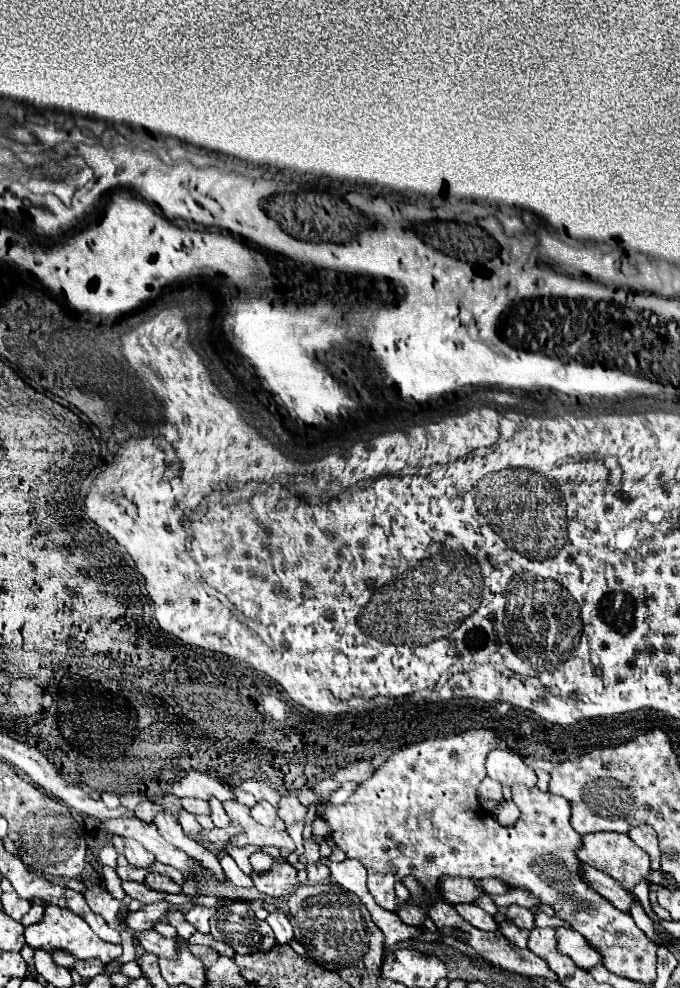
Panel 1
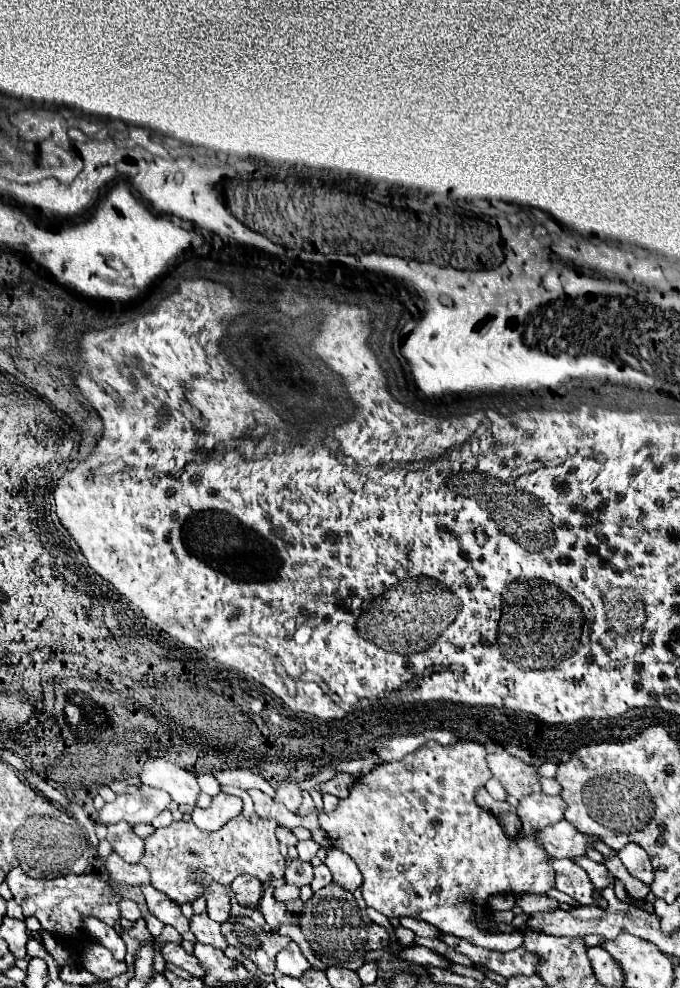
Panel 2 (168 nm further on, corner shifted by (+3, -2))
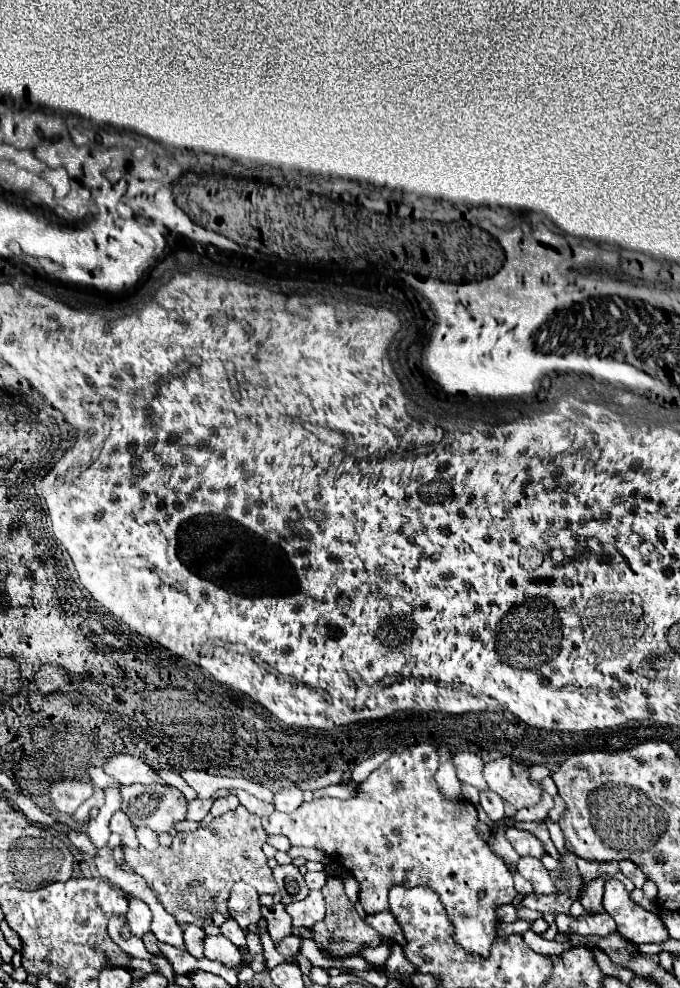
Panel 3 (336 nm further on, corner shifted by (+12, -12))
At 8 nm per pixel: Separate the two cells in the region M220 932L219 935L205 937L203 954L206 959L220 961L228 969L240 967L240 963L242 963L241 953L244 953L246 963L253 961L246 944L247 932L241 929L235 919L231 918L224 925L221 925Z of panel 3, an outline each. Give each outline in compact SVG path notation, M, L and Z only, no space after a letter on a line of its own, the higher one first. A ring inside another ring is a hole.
M235 919L226 921L224 925L221 925L220 932L224 937L227 937L235 947L237 947L242 953L244 953L244 961L250 963L252 960L252 955L250 954L248 945L246 944L246 933L241 929Z
M224 935L206 936L203 943L203 954L206 959L220 961L228 969L240 967L240 963L242 963L242 952L227 937L224 937Z

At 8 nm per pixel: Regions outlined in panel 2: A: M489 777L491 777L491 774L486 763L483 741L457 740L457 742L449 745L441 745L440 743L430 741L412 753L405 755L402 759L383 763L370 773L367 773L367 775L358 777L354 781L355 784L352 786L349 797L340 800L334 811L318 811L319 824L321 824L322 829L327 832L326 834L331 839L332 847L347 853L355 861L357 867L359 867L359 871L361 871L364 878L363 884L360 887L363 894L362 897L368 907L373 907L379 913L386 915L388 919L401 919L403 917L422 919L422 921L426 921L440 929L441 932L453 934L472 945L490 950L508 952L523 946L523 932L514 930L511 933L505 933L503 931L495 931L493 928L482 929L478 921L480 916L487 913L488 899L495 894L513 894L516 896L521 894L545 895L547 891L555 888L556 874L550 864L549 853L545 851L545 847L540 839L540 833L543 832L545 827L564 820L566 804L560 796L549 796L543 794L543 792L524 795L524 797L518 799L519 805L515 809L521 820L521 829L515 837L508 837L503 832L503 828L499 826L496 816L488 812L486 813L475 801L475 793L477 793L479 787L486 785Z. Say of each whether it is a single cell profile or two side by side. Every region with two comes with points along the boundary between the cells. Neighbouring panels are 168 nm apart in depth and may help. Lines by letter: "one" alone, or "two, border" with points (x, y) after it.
A: one

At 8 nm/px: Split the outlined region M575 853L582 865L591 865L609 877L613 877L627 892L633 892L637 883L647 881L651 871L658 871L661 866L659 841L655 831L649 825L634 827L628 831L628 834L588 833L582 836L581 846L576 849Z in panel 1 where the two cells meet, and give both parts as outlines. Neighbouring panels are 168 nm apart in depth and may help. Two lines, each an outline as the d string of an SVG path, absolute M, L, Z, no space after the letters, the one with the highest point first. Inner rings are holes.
M639 825L630 829L627 835L649 856L651 870L658 871L661 866L661 852L655 831L649 825Z
M616 832L588 833L582 836L581 846L576 849L575 853L582 865L591 865L609 877L613 877L627 892L633 892L637 883L647 881L648 875L652 871L649 856L642 848L633 843L627 834Z

